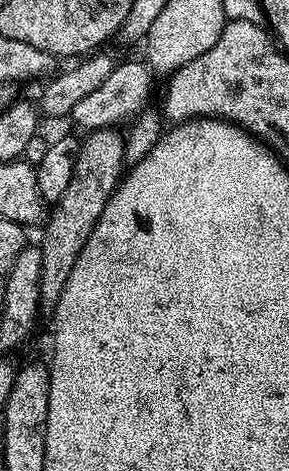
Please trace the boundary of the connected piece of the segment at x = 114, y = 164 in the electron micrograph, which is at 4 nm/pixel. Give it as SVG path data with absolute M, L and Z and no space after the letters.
M117 129L91 131L84 136L81 152L77 154L77 164L72 181L67 185L59 201L61 211L57 211L44 224L45 236L39 240L43 257L41 286L46 296L55 301L67 285L67 277L79 257L79 253L88 243L95 225L100 221L103 209L122 178L121 167L125 163L125 139Z

